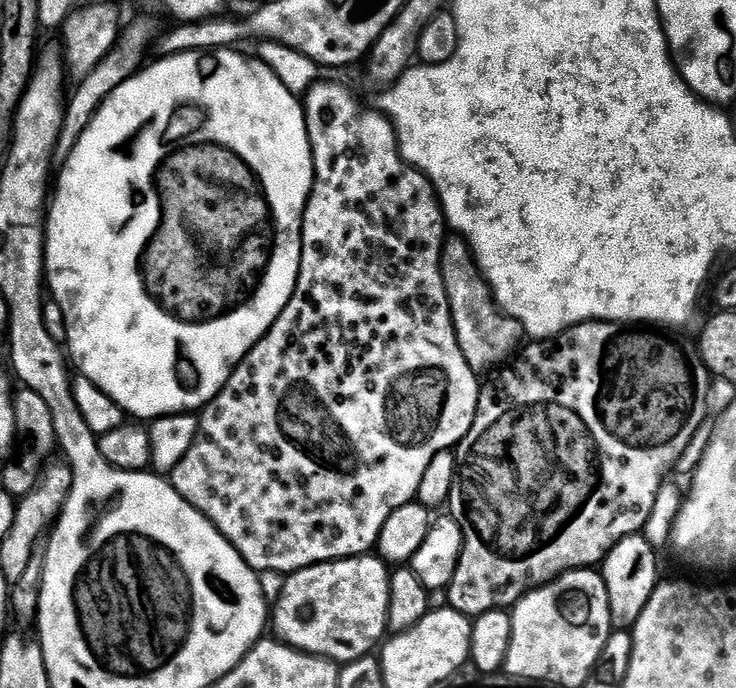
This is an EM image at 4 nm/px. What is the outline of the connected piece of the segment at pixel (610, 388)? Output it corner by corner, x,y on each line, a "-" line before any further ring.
589,320
586,324
567,328
562,335
554,336
551,340
525,343
515,357
517,360
513,359
507,366
501,367
492,377
497,376
481,387
474,422
466,438
462,438
454,449
456,481
448,495
446,508
462,530
464,545
458,558
458,570
454,570
454,578
447,586
448,607
469,618
499,608
511,609
533,588
557,580
575,568
599,565
619,540
643,533
651,510
654,509
655,496
668,476
667,472
677,467
696,432
709,419
708,393
713,386
708,367
700,357
699,347
693,341
691,344
688,340
675,340
660,332
663,331
641,330
620,322

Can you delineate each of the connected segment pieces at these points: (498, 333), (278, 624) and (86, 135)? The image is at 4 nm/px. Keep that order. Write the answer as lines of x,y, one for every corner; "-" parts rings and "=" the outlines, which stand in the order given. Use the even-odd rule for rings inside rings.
453,235
445,239
440,269
451,306
459,348
466,358
467,365
477,374
484,374
490,369
493,371
509,359
510,352
515,353
519,349
525,337
524,327
497,307
492,289
480,275
480,269
472,259
468,244
460,236
=
376,554
351,556
303,568
285,579
282,594
271,605
271,631
276,631
273,633
283,643
299,652
324,656
340,666
349,664
375,653
385,639
389,586
389,565
=
218,48
210,52
179,52
176,56
165,56
157,59
157,64
149,63
140,69
135,76
130,77
94,114
90,126
78,138
74,150
63,161
60,172
60,181
55,181
54,191
50,196
50,207
46,212
46,239
44,241
44,267
46,269
46,288
50,293
51,299
62,306
62,314
66,318
66,352
70,357
71,363
77,364
79,375
84,376
94,386
98,386
118,406
124,409
129,417
135,418
140,422
151,422
161,416
174,415
176,413
195,413
203,409
204,405
210,403
213,398
226,386
226,382
232,376
232,372
248,357
248,351
261,340
262,337
274,326
274,322
282,314
282,310
290,302
290,298
296,289
296,279
300,273
300,263
302,262
302,230
304,229
304,211
308,205
308,199
314,186
314,158
312,157
312,143
308,137
308,127
304,117
303,103
298,96
291,93
279,81
274,71
267,68
262,61
257,58
247,60
242,53
229,48

